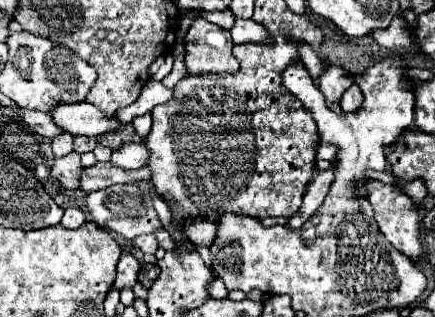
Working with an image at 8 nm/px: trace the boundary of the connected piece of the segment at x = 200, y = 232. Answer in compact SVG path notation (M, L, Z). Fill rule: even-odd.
M189 218L183 224L183 232L187 234L187 238L193 244L203 244L203 246L211 246L211 238L215 236L215 222L205 220L205 218Z

